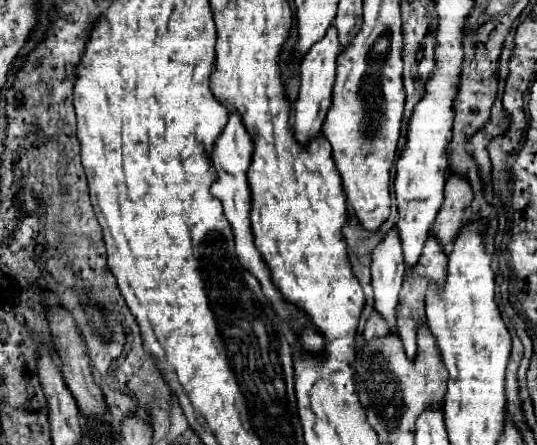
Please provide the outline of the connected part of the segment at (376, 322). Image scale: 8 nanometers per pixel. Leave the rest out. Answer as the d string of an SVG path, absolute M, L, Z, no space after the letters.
M376 310L370 314L368 322L366 322L366 330L364 330L364 340L372 338L372 336L384 336L388 334L390 328L388 328L388 322L384 320L382 314L378 314Z

